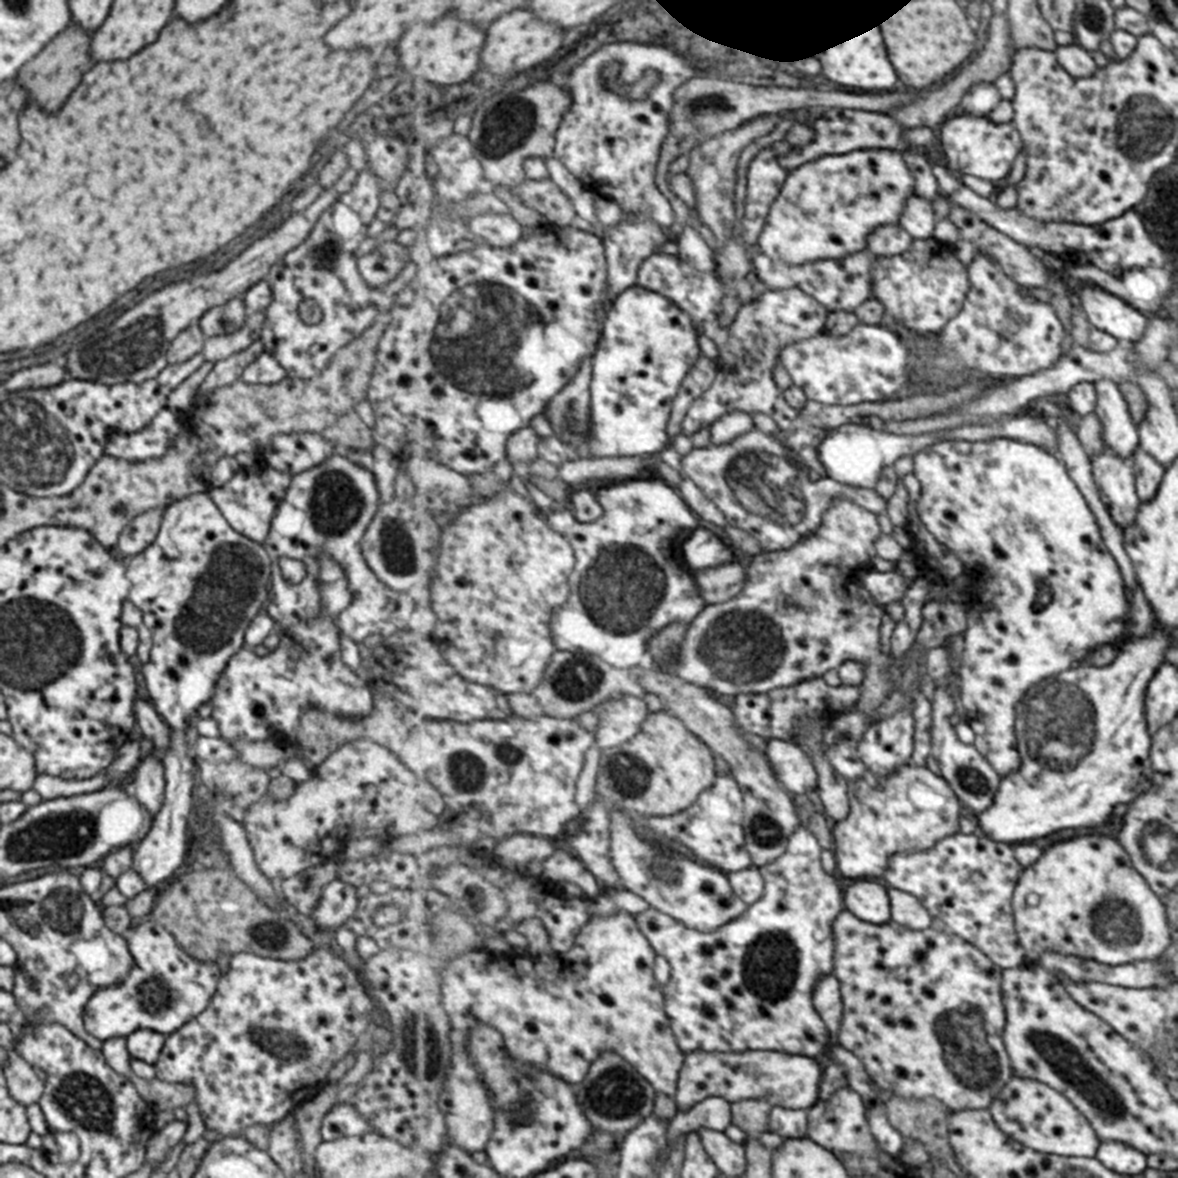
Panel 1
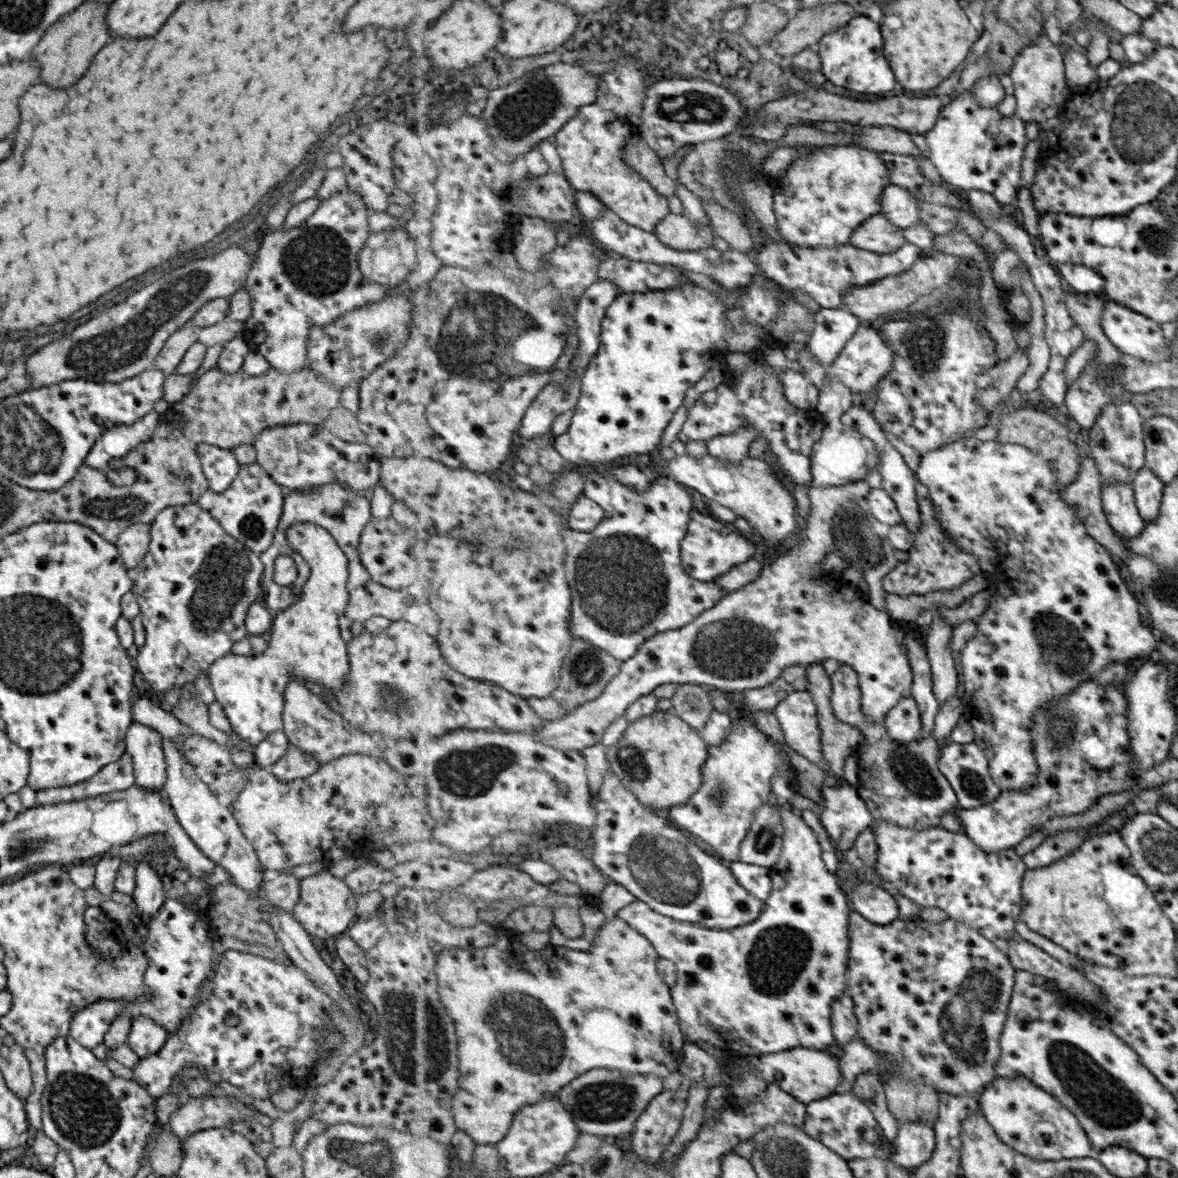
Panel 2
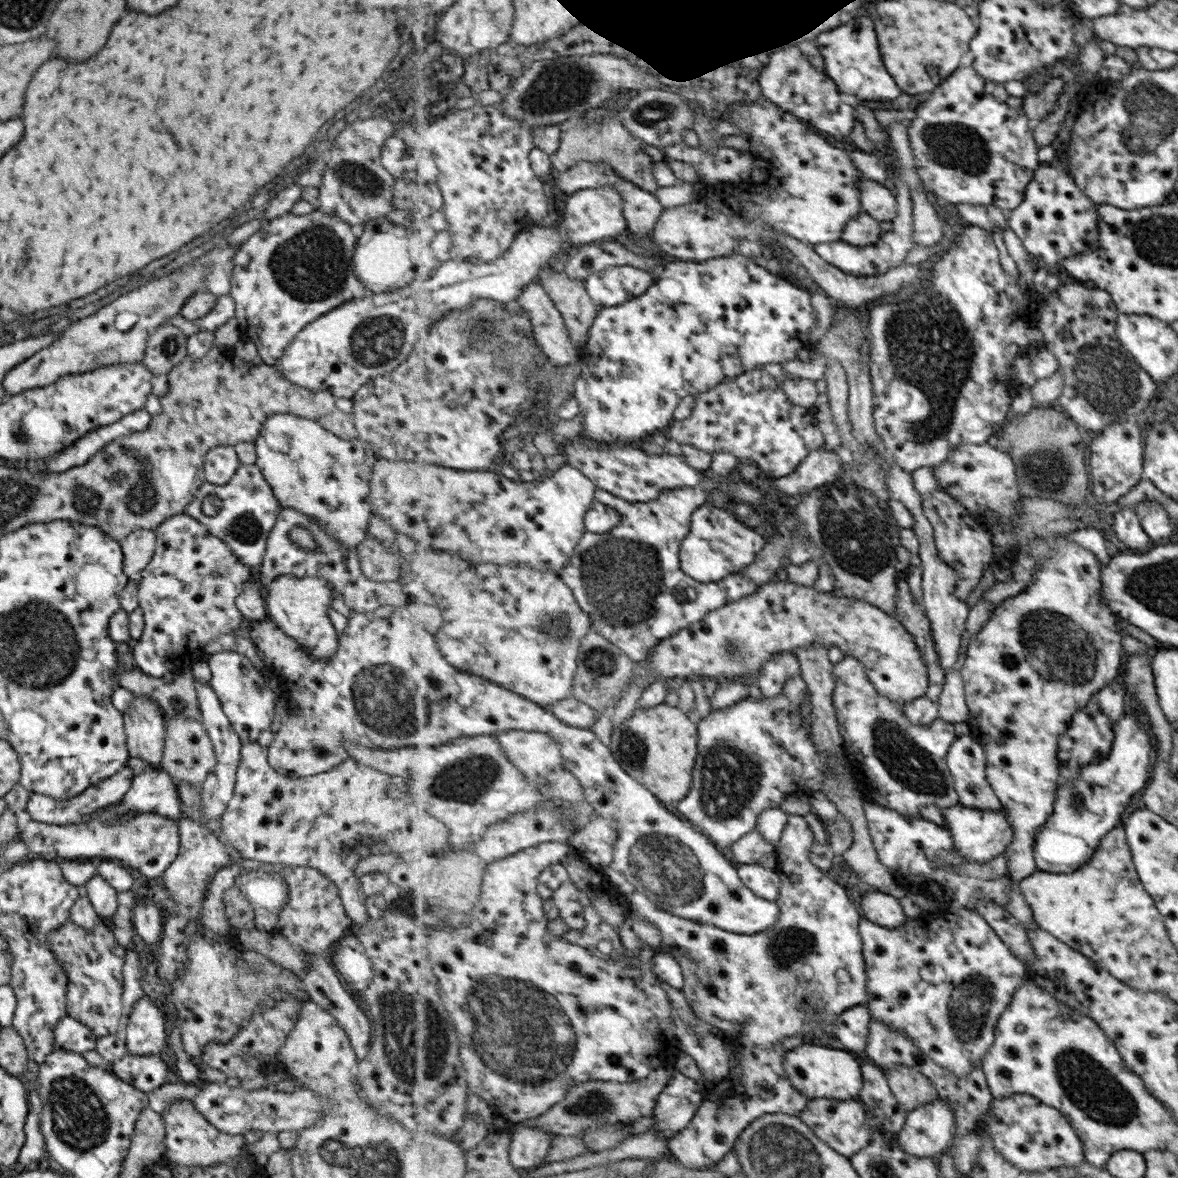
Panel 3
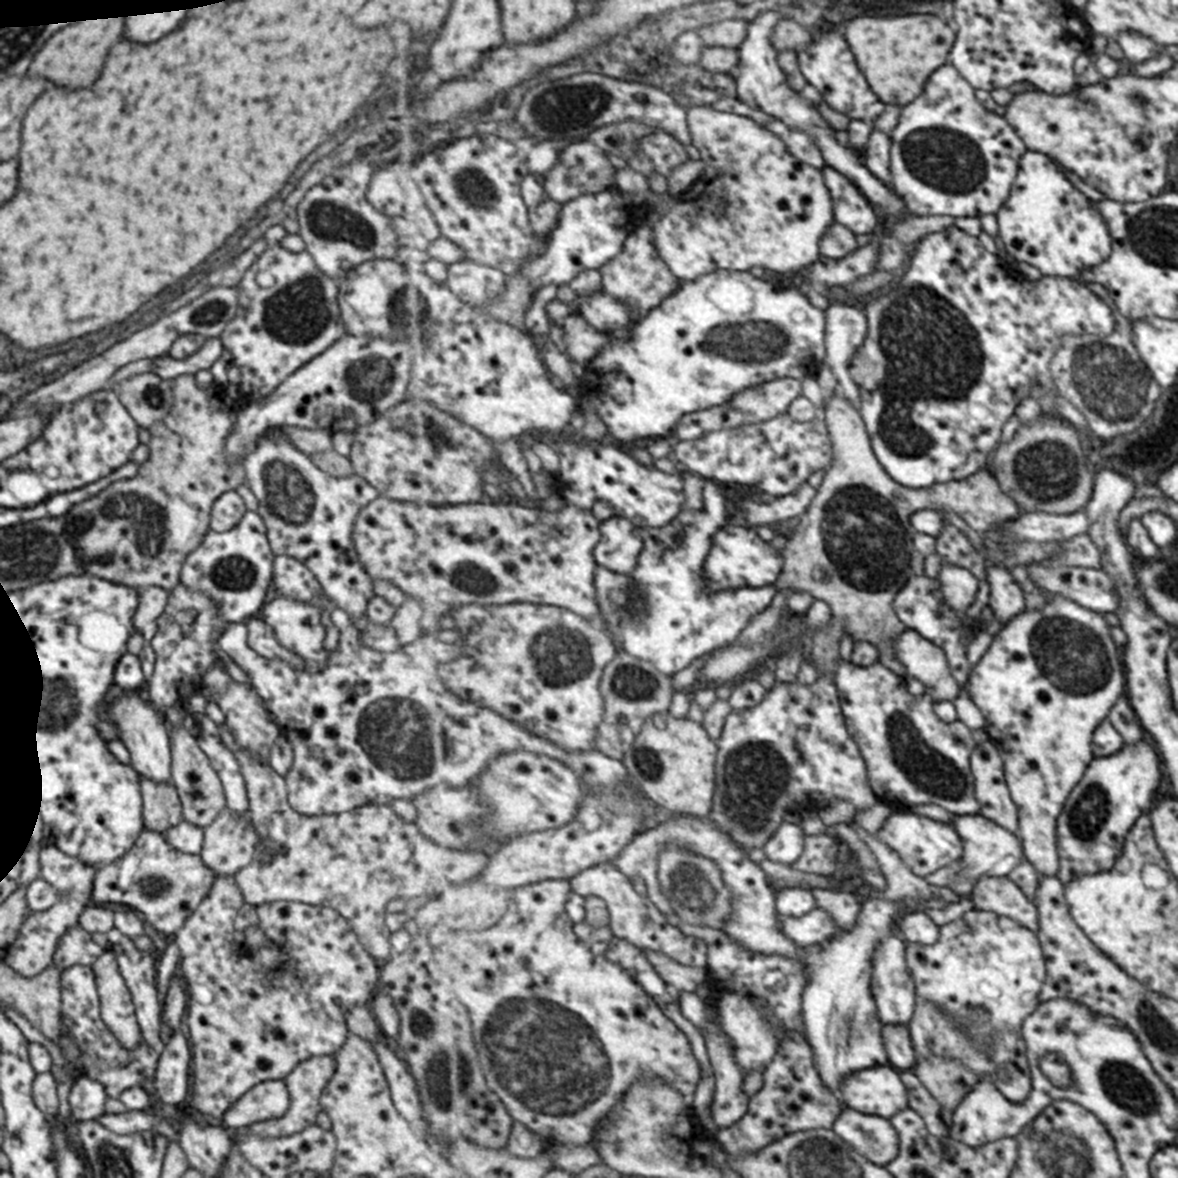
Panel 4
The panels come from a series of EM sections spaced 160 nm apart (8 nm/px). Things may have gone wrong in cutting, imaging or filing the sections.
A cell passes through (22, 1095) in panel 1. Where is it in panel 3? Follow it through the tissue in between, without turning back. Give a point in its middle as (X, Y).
(10, 1051)

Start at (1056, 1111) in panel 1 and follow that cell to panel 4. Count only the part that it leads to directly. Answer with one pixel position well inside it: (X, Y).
(1068, 1144)

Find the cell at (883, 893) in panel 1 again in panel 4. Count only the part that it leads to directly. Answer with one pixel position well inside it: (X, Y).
(917, 928)

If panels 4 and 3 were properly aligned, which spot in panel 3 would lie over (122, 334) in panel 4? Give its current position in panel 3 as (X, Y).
(128, 283)

